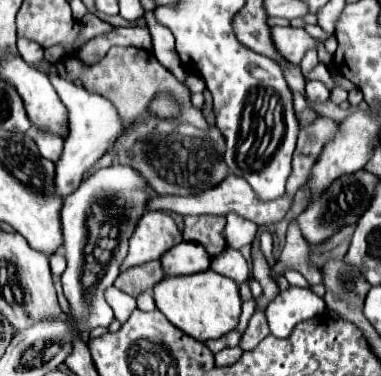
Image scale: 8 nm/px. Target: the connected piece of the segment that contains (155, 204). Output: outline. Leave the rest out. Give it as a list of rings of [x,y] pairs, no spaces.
[[[227,175],[219,185],[207,189],[207,191],[201,191],[201,193],[195,193],[195,195],[153,195],[147,205],[145,205],[145,211],[175,211],[179,215],[227,215],[229,211],[237,211],[241,217],[257,223],[259,227],[271,227],[275,223],[279,223],[285,213],[289,211],[291,203],[287,197],[279,197],[275,201],[269,201],[269,203],[261,203],[253,189],[249,187],[249,183],[245,183],[245,179],[241,177],[235,177],[235,175]]]

